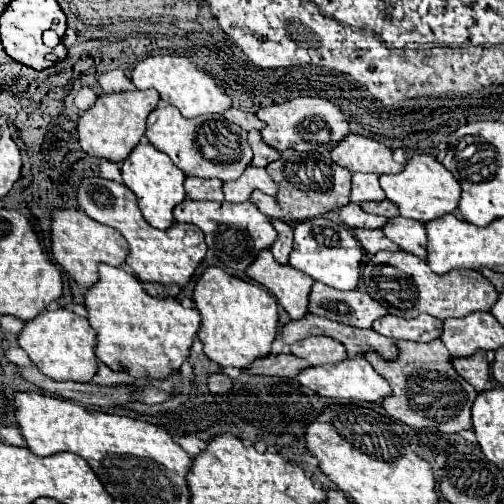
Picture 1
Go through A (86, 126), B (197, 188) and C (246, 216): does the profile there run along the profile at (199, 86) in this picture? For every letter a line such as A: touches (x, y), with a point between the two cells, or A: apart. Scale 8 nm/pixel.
A: touches (153, 89)
B: apart
C: apart

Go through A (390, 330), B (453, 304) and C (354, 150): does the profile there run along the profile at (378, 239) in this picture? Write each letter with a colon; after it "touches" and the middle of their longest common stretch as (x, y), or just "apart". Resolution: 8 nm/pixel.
A: apart
B: touches (386, 250)
C: apart

